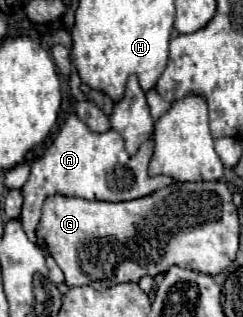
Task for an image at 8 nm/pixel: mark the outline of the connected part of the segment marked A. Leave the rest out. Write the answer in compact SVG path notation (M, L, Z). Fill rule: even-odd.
M69 115L63 123L55 141L45 149L45 153L33 161L31 173L27 183L23 185L23 213L21 223L27 237L41 249L45 243L37 237L37 225L41 217L41 205L49 195L67 195L67 197L81 197L81 199L97 199L97 201L131 201L155 193L157 189L171 185L169 177L157 175L151 177L147 173L149 159L153 155L153 141L145 141L141 151L129 155L125 151L123 139L115 129L109 129L103 135L91 133L83 121L75 115Z

